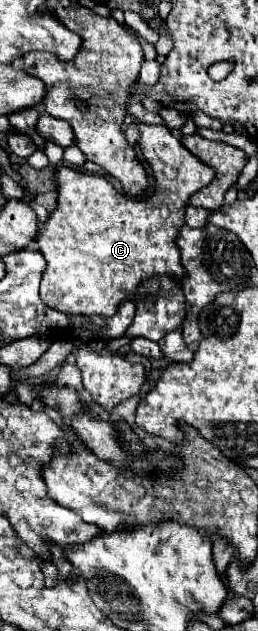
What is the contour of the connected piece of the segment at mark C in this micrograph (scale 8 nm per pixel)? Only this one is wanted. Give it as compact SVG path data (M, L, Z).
M140 124L140 150L152 168L156 180L156 194L148 200L136 202L119 194L104 177L62 166L58 170L58 206L44 224L44 230L36 236L40 252L44 254L48 266L42 274L40 298L46 306L64 314L102 314L112 316L118 306L126 300L140 300L138 286L152 276L168 274L176 282L186 276L180 264L180 252L176 238L184 226L184 210L188 200L200 188L206 188L214 180L214 168L190 154L184 144L166 126Z

